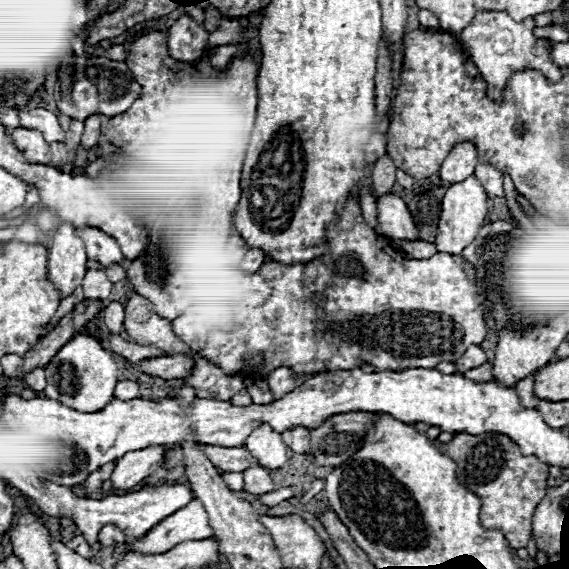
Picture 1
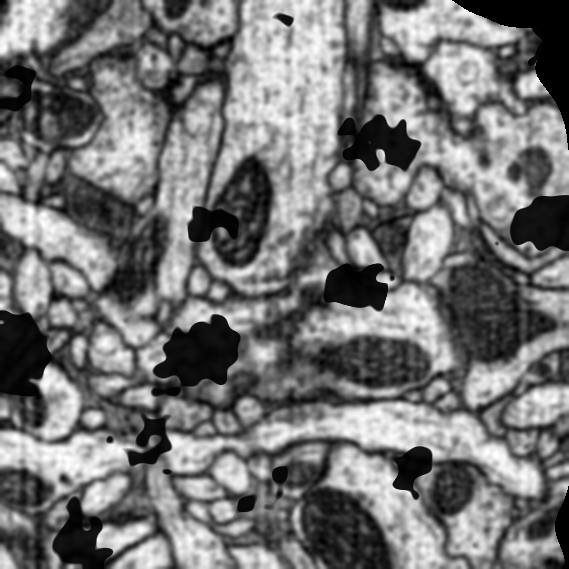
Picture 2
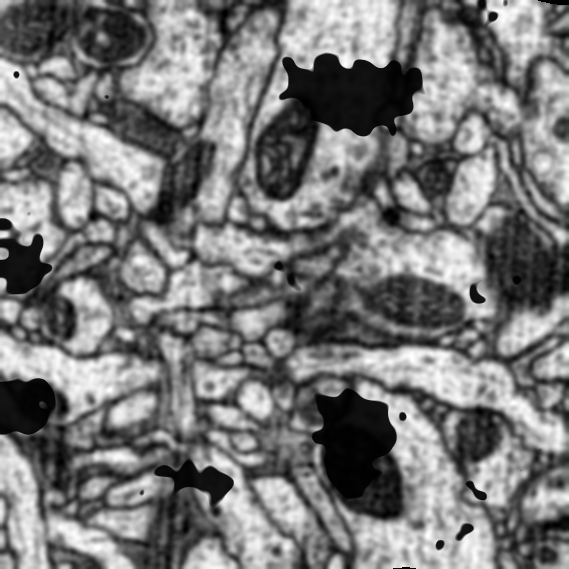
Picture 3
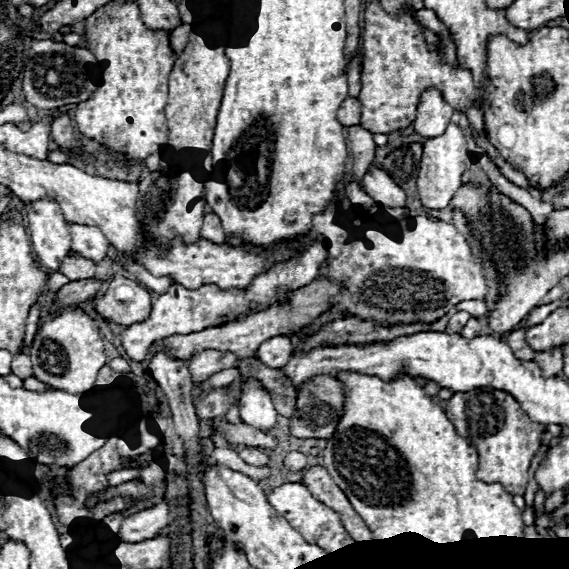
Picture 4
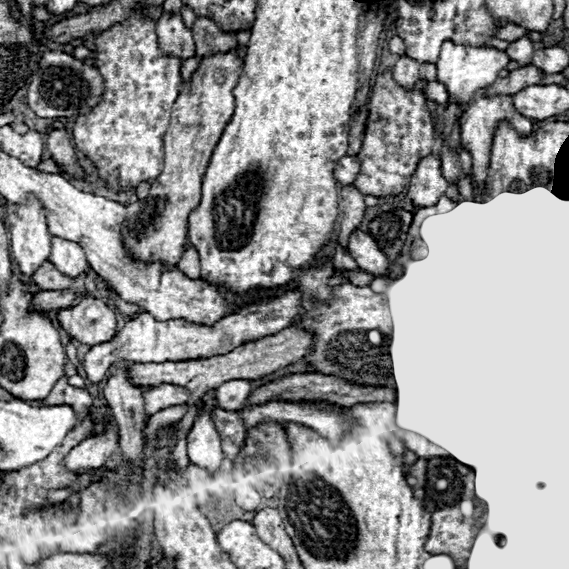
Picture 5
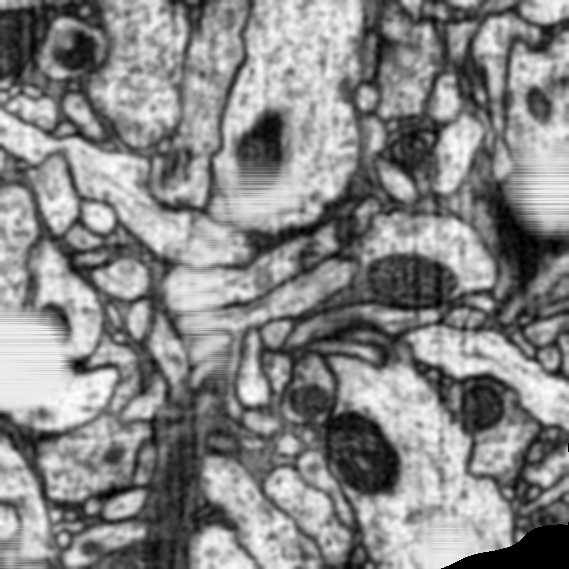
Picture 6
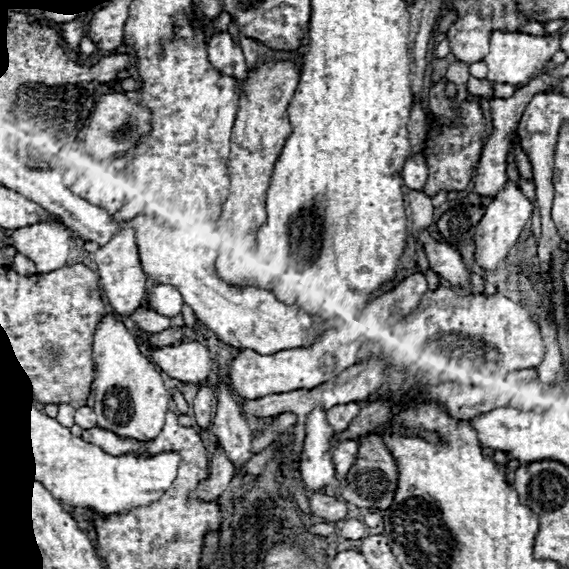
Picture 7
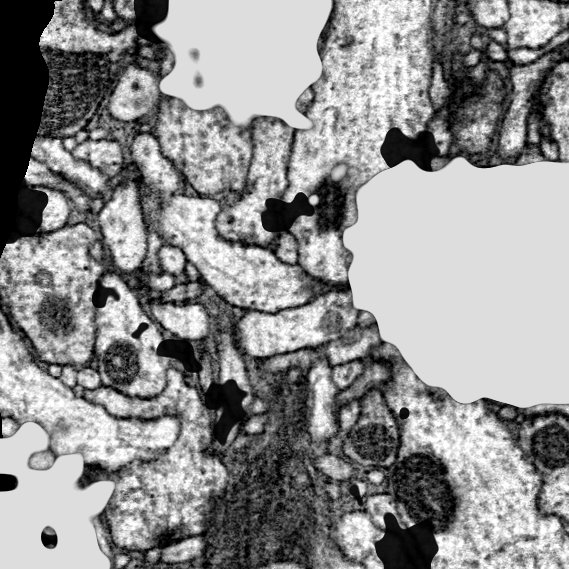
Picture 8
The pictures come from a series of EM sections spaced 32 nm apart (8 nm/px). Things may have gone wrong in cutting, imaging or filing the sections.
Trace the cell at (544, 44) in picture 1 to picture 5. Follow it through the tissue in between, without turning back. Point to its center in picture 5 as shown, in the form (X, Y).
(467, 71)

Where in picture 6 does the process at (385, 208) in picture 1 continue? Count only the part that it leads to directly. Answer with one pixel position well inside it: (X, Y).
(398, 186)

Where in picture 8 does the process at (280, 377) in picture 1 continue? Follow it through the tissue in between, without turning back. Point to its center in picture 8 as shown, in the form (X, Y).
(344, 376)

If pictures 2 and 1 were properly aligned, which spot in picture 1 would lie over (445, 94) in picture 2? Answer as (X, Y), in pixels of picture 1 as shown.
(480, 64)

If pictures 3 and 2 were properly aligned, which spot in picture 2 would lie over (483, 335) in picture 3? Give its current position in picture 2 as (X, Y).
(452, 387)

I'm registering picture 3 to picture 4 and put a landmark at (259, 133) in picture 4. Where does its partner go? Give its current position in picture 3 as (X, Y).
(297, 124)

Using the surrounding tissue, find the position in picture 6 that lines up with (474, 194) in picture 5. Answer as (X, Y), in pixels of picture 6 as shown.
(493, 108)

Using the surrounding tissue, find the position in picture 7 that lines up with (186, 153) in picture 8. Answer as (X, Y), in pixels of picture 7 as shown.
(162, 189)

